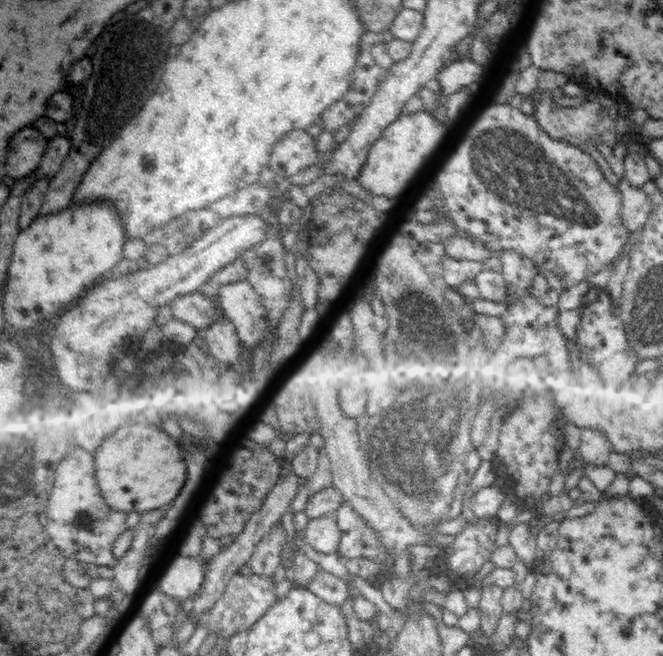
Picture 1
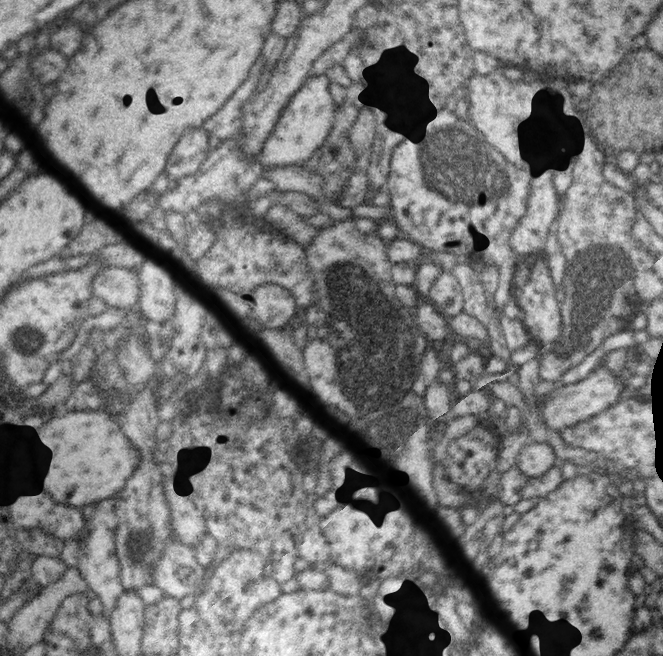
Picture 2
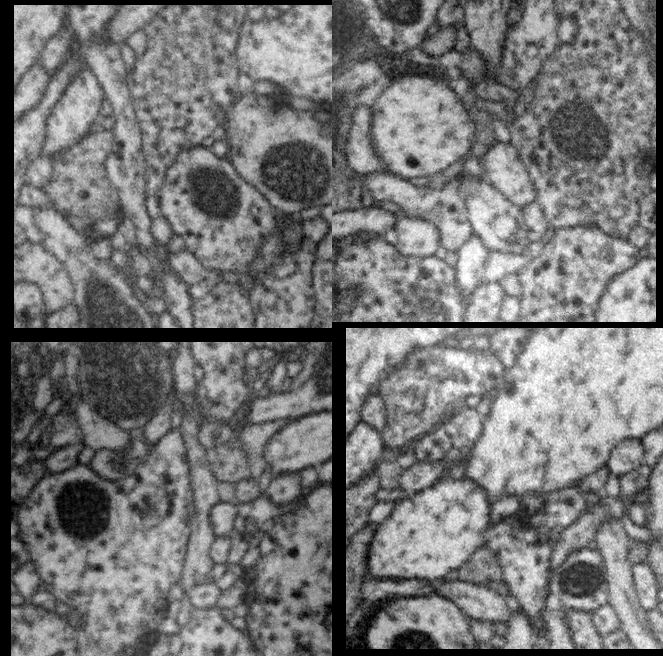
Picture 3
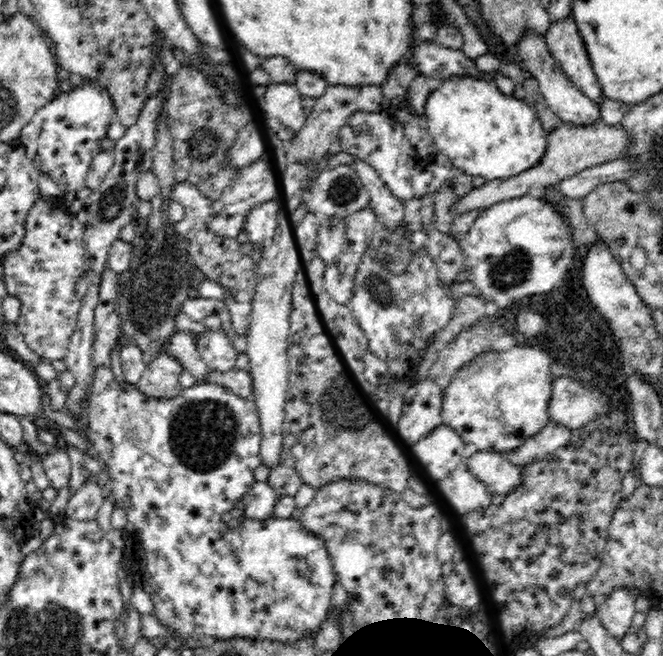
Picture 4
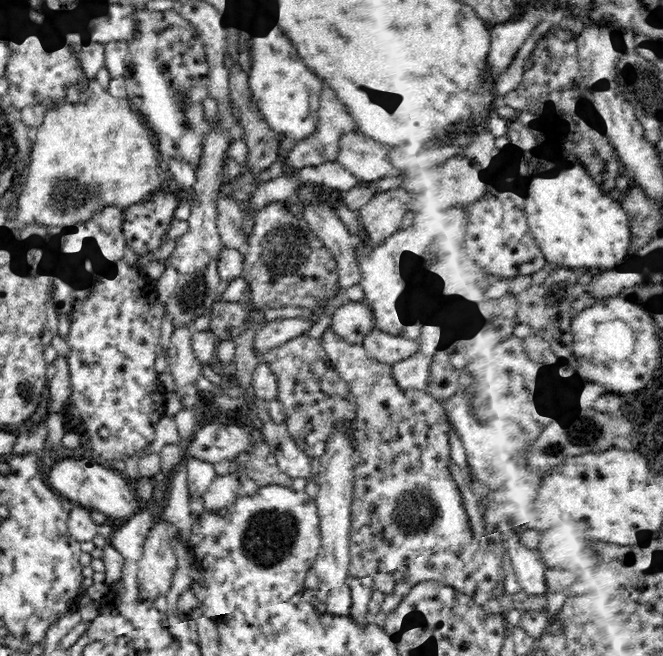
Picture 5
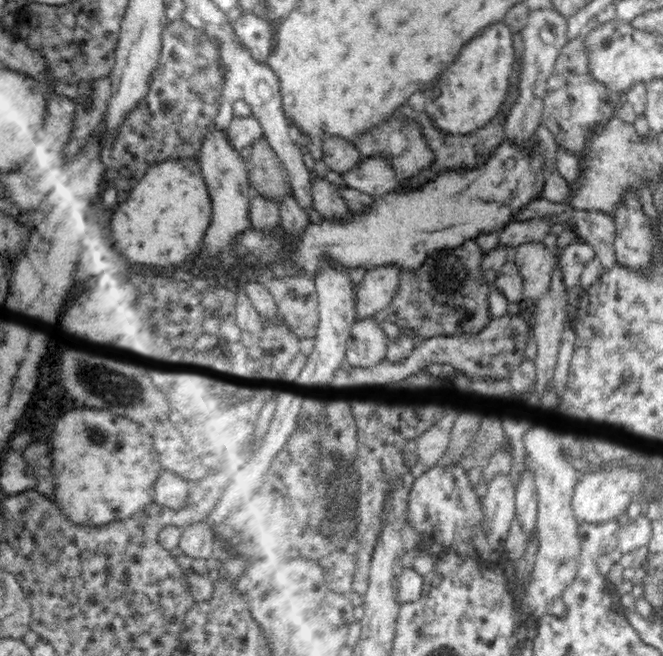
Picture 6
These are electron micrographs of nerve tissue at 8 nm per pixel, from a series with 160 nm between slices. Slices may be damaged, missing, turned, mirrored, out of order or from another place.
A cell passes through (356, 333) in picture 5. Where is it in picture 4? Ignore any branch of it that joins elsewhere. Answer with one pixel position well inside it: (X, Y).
(261, 223)

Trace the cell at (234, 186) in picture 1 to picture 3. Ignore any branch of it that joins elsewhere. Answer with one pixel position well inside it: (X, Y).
(605, 371)

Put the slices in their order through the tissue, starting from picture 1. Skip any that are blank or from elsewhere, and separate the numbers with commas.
1, 2, 3, 4, 5, 6

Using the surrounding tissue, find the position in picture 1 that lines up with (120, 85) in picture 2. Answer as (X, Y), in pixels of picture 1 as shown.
(233, 73)

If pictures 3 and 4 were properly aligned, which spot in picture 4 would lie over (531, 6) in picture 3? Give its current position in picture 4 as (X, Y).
(374, 276)

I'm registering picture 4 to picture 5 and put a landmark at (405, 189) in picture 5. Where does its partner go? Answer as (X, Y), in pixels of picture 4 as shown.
(283, 93)

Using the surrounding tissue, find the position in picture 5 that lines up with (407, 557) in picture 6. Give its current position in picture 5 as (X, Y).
(309, 579)

